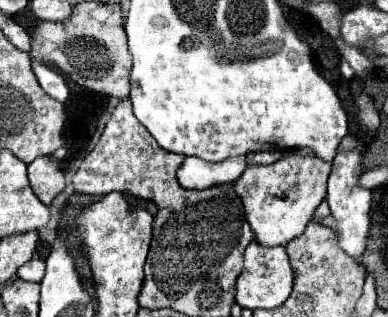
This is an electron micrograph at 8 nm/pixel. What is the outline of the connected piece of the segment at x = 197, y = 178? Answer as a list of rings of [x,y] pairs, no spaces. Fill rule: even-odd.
[[[189,156],[177,170],[177,180],[183,188],[203,190],[219,184],[233,184],[241,178],[247,168],[247,158],[227,158],[223,162],[207,162],[195,156]]]

